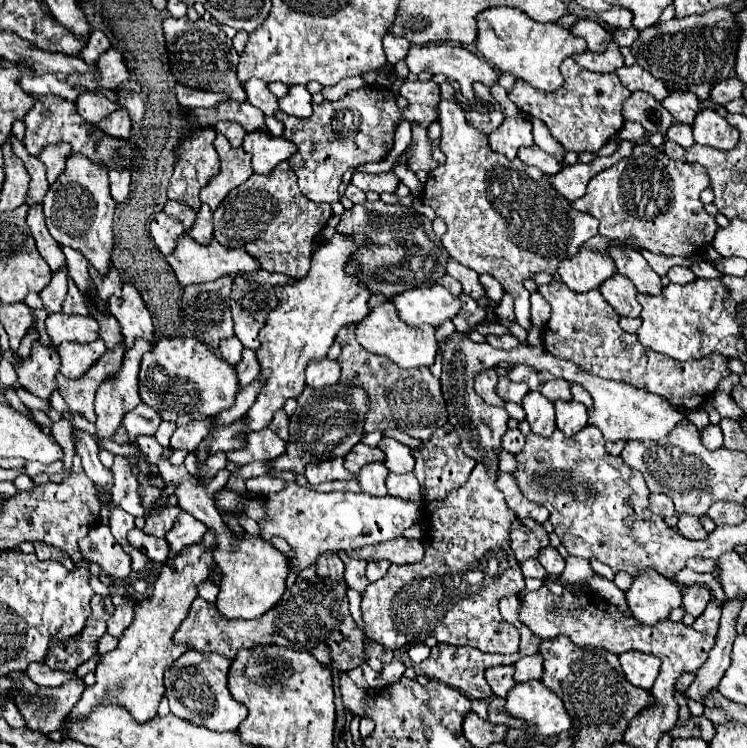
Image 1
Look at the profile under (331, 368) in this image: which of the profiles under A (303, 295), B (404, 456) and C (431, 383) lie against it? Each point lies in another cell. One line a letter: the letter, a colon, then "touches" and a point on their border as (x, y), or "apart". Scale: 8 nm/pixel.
A: touches (307, 365)
B: apart
C: touches (340, 370)

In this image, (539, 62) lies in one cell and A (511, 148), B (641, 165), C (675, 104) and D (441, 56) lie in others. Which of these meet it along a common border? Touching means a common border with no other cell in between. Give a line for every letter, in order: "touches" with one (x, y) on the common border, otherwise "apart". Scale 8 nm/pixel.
A: apart
B: apart
C: apart
D: touches (489, 63)

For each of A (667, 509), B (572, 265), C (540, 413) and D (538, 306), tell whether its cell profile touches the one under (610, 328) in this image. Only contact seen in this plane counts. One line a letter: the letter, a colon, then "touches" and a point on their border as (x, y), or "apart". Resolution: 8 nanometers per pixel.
A: apart
B: touches (577, 291)
C: apart
D: touches (549, 306)

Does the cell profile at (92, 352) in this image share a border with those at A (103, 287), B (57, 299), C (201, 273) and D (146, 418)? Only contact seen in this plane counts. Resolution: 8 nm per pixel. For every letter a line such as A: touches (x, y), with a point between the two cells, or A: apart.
A: apart
B: apart
C: apart
D: apart

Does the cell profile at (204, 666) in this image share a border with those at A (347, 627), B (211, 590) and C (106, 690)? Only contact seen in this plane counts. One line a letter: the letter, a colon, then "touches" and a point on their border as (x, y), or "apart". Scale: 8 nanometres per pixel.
A: touches (210, 652)
B: apart
C: touches (167, 667)

